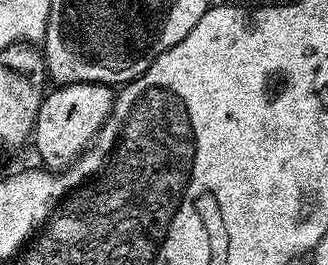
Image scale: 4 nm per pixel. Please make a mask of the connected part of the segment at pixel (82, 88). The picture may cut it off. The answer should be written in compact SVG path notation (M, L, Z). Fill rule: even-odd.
M65 83L49 90L42 101L42 109L38 109L38 121L34 132L34 147L40 154L40 159L45 168L57 173L71 167L89 147L102 129L104 122L112 113L114 91L107 83Z

